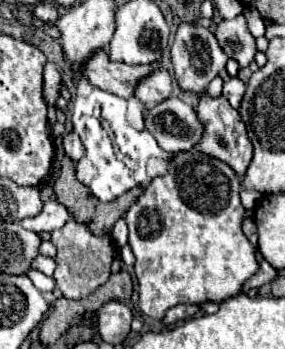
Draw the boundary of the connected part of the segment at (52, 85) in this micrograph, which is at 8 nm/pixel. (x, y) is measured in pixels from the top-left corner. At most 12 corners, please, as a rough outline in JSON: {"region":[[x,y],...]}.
{"region":[[56,64],[44,66],[44,100],[54,106],[60,72]]}

